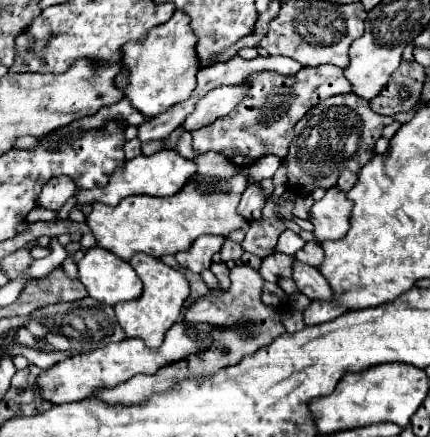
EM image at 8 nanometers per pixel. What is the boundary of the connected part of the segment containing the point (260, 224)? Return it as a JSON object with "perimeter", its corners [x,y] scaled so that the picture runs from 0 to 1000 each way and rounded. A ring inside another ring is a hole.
{"perimeter":[[[626,451],[612,478],[612,497],[602,506],[588,506],[574,515],[570,547],[565,547],[565,570],[579,579],[602,584],[616,593],[621,584],[635,579],[649,538],[663,529],[663,506],[644,492],[644,465]]]}

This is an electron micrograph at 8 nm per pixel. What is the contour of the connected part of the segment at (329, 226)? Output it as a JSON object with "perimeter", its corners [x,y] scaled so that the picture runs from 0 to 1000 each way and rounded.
{"perimeter":[[[784,428],[756,437],[756,451],[733,460],[719,487],[719,506],[733,515],[728,538],[737,551],[784,551],[802,542],[812,529],[812,492],[816,455]]]}

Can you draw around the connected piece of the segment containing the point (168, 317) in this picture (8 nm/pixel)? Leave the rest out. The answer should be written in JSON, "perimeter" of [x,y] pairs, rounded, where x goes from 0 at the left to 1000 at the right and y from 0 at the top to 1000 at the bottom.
{"perimeter":[[[319,579],[300,593],[300,602],[314,616],[314,625],[323,629],[323,638],[333,643],[333,670],[328,670],[323,684],[272,693],[263,703],[267,721],[272,721],[272,735],[277,735],[281,753],[295,762],[295,771],[323,771],[347,794],[370,794],[379,771],[384,771],[384,757],[412,735],[412,725],[421,716],[426,689],[440,675],[440,648],[412,616],[388,611],[365,588]]]}

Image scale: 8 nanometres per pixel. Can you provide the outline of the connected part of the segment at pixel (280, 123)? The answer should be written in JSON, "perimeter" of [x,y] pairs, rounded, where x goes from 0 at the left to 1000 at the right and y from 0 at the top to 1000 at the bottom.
{"perimeter":[[[742,149],[742,153],[705,153],[691,172],[663,176],[649,167],[588,167],[574,185],[584,195],[574,227],[547,245],[542,259],[495,277],[491,286],[477,286],[477,295],[449,300],[449,336],[458,346],[509,346],[519,350],[537,373],[556,382],[579,382],[612,355],[644,355],[663,359],[667,336],[681,318],[681,291],[686,281],[742,231],[812,213],[821,195],[812,181],[802,181],[793,153],[774,149]]]}

